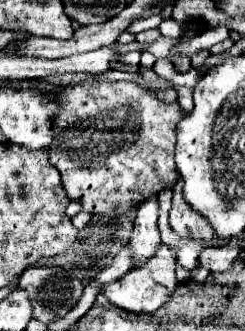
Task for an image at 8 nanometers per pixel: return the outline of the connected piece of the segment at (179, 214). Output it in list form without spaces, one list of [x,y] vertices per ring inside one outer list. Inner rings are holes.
[[[182,180],[174,186],[174,198],[172,198],[172,210],[170,210],[170,226],[180,238],[194,238],[200,244],[208,246],[212,240],[212,228],[196,210],[192,210],[184,196],[182,196]]]

